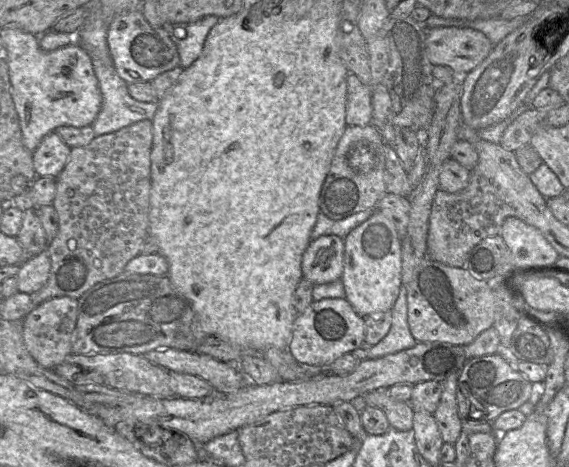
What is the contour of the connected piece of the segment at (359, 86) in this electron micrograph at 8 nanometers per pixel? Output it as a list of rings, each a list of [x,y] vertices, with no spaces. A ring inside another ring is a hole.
[[[352,73],[347,76],[346,124],[367,126],[373,118],[371,88]]]

